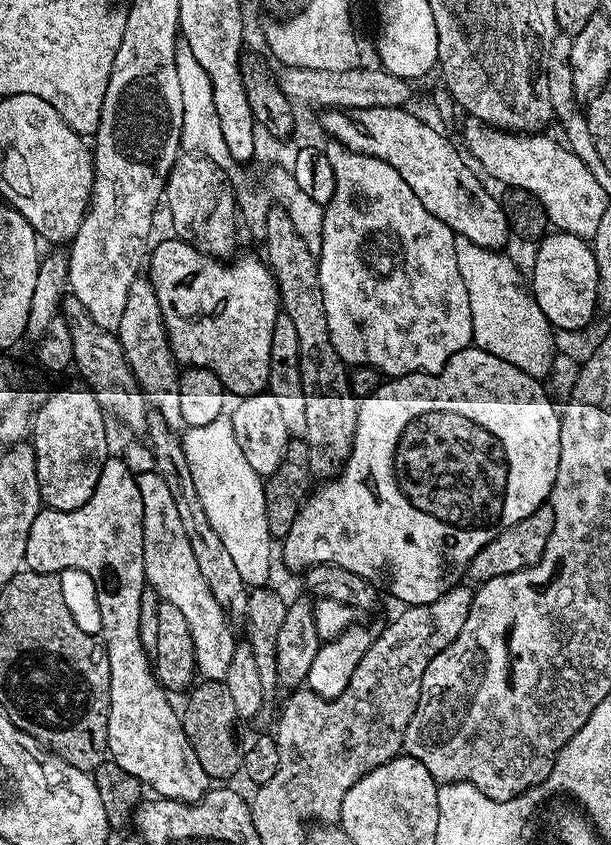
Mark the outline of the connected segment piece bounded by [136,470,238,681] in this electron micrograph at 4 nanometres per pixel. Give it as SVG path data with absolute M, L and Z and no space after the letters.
M155 470L140 472L136 477L138 494L142 494L142 542L144 543L144 579L147 587L152 588L161 597L163 603L178 606L190 626L196 671L203 679L222 680L230 670L230 658L238 643L232 637L230 621L215 601L210 586L202 578L194 558L193 547L186 538L185 528L177 513L177 506L162 478Z

